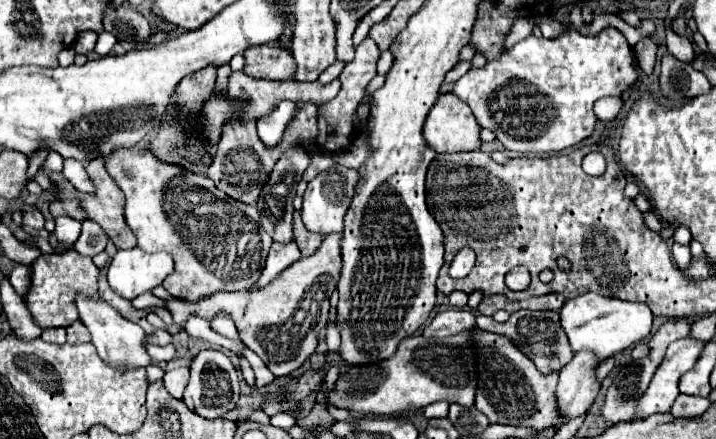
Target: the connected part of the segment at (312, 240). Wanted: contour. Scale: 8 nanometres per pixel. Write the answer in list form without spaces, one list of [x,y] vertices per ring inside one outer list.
[[[294,212],[294,240],[302,252],[302,256],[312,256],[318,246],[322,244],[322,236],[306,232],[302,220],[300,220],[300,212]]]

